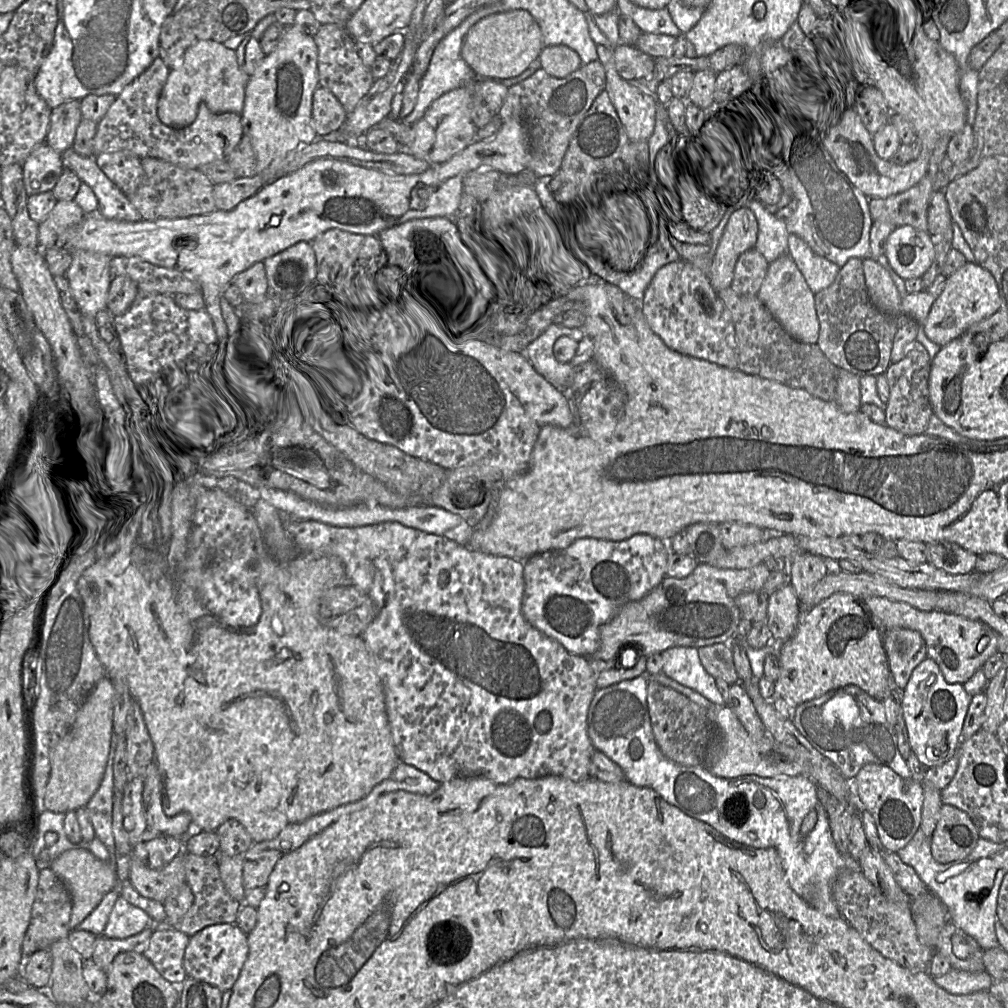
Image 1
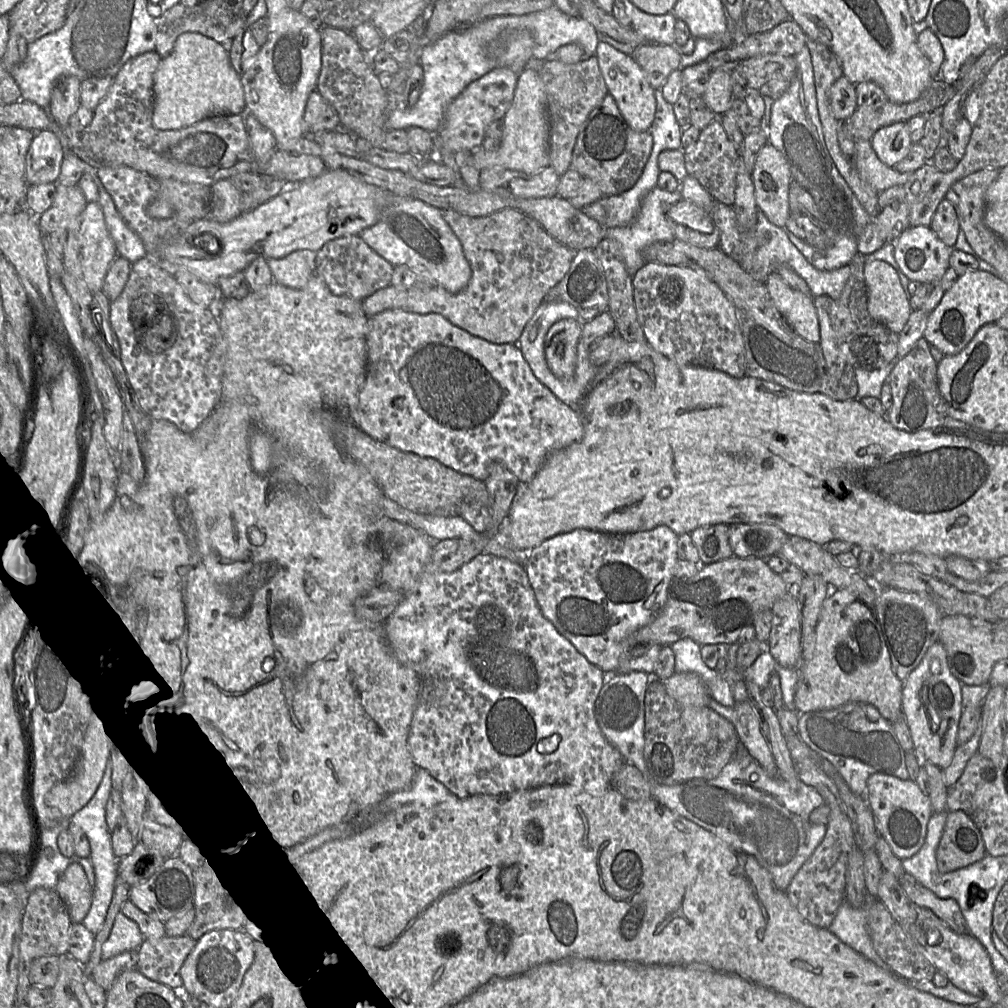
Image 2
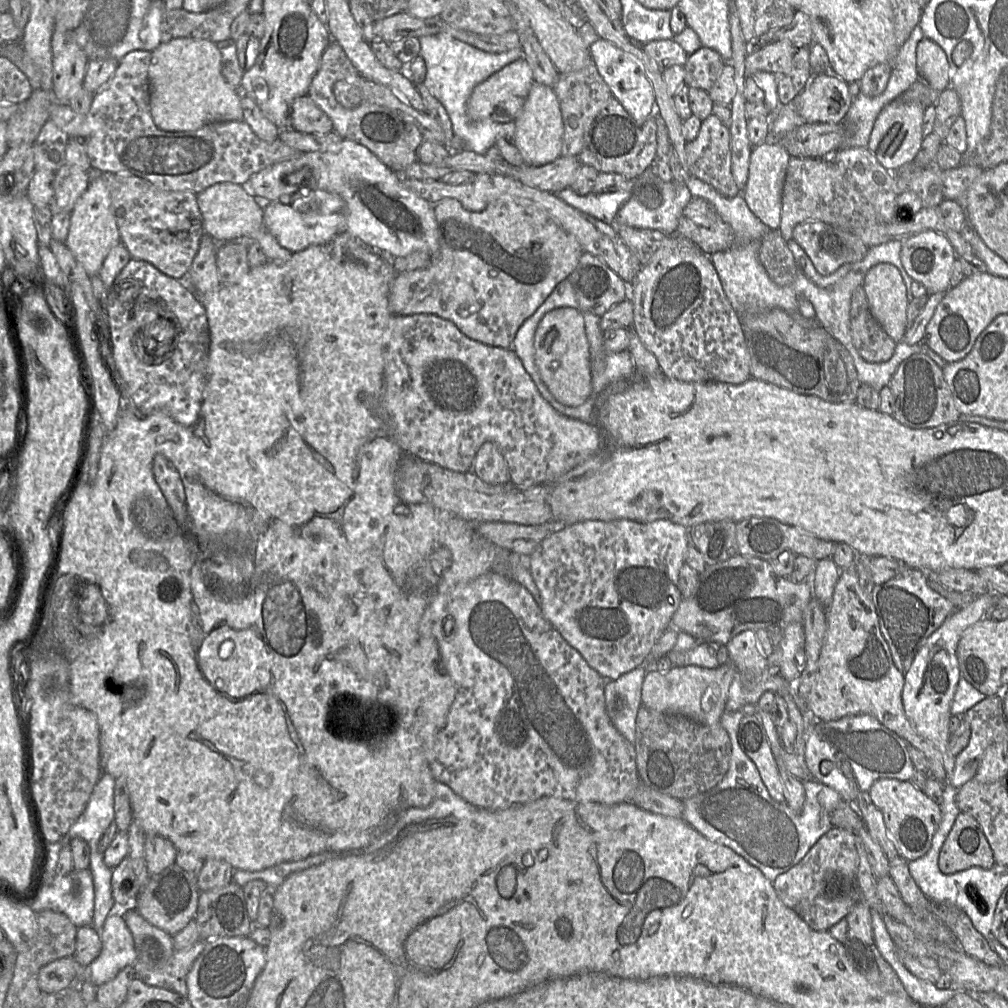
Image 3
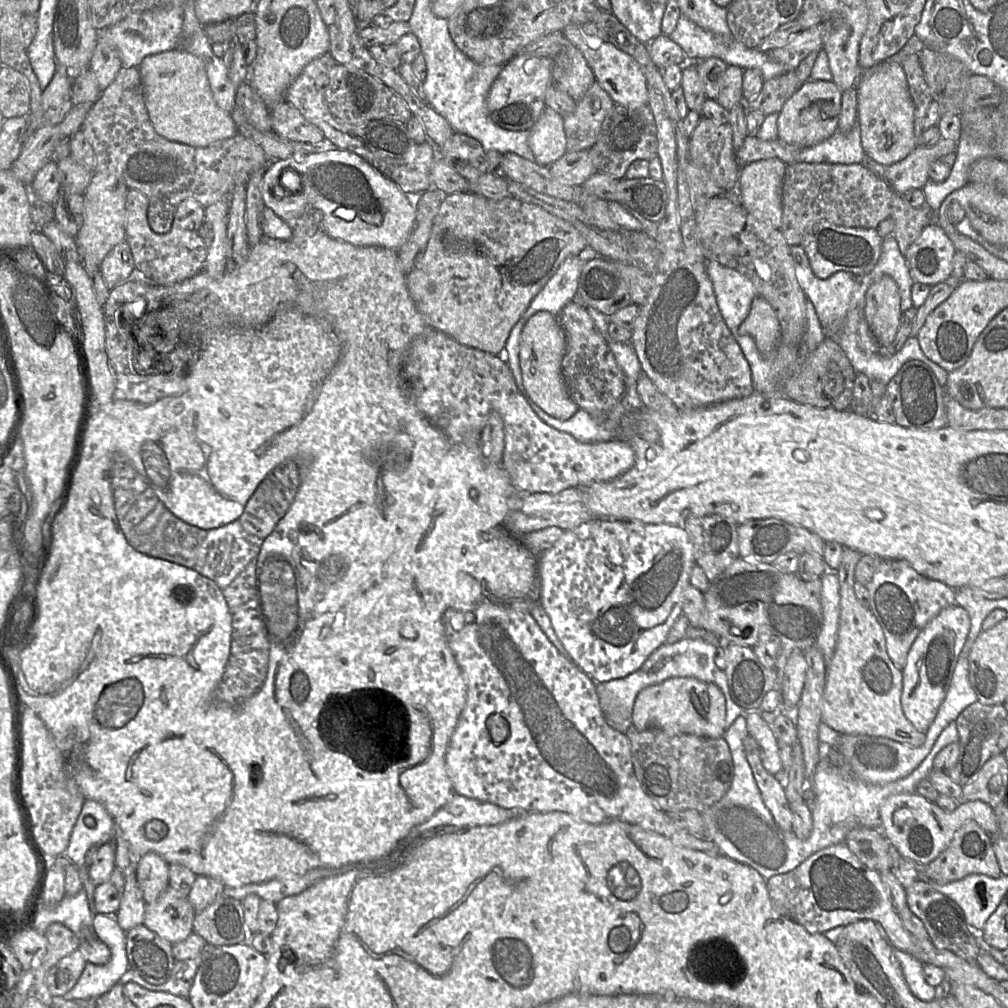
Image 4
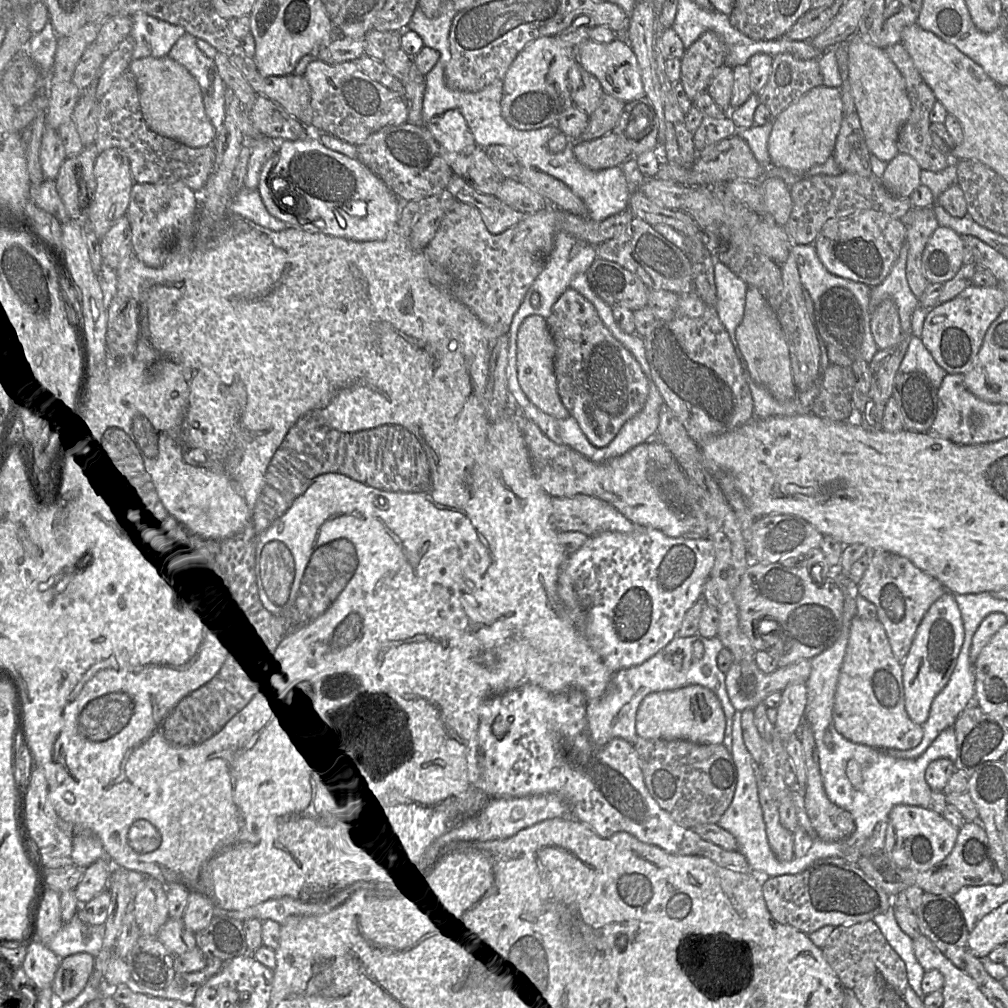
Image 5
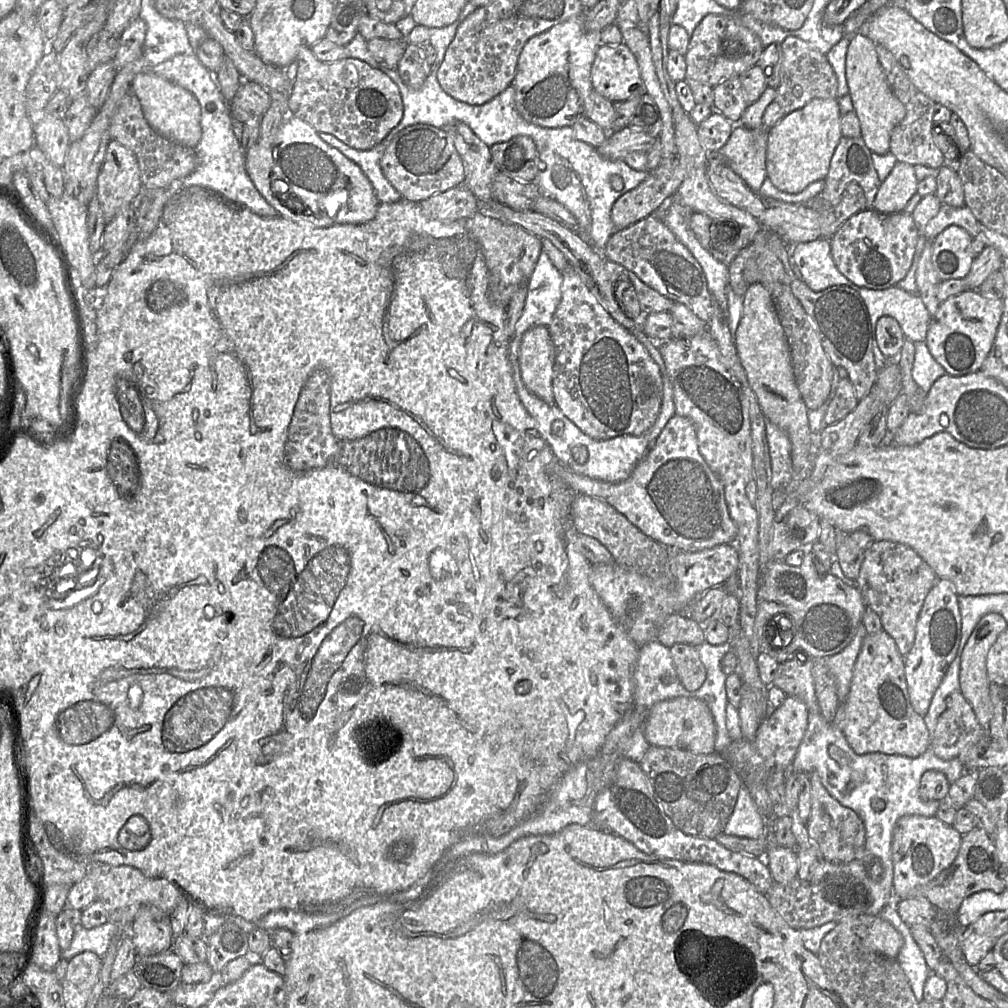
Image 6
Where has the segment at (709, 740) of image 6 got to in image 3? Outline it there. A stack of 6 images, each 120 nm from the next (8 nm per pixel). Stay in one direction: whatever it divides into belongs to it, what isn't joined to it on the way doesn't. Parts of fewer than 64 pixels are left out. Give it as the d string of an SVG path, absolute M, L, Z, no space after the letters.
M728 661L715 669L696 665L672 667L668 672L650 669L642 684L641 705L662 713L689 718L704 725L720 723L736 667Z

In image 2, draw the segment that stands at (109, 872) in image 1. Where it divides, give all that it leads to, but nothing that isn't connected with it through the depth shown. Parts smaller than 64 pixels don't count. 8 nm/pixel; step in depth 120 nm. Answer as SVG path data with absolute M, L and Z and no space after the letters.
M72 862L61 874L55 891L64 902L71 923L81 923L90 909L93 887L78 862Z

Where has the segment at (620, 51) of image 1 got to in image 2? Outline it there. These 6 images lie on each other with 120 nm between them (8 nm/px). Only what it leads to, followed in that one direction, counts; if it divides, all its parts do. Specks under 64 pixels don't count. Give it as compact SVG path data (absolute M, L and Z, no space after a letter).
M647 43L637 47L632 57L643 70L650 86L659 90L673 71L681 69L681 55L676 46Z

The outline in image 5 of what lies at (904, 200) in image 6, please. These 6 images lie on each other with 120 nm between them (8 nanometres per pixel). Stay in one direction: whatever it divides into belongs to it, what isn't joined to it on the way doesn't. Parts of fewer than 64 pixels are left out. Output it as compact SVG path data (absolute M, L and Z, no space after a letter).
M899 153L888 162L880 182L892 196L899 199L907 199L921 185L921 170L914 158L907 154Z

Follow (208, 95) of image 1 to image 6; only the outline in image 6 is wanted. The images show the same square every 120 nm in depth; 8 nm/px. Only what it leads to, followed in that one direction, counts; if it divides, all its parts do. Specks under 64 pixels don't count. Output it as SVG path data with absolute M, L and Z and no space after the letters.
M149 70L135 76L132 89L141 103L146 121L154 131L174 143L195 148L201 139L202 130L200 104L191 92Z

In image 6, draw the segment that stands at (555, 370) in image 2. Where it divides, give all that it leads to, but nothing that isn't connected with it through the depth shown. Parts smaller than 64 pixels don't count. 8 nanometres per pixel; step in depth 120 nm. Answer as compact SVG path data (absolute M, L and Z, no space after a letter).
M533 326L522 337L519 363L526 388L548 404L554 404L555 347L546 326Z

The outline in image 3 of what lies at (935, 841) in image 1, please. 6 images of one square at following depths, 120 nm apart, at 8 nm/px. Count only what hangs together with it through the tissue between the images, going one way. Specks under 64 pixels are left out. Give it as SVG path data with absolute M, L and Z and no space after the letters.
M959 812L938 857L943 874L972 867L990 869L995 865L993 852L979 825L968 813Z

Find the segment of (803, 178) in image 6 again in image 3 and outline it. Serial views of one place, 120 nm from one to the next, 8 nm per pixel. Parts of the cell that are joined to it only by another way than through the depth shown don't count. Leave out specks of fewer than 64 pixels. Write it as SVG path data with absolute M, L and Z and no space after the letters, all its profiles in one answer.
M825 72L814 75L791 102L805 124L837 124L844 121L853 100L849 84L833 72Z

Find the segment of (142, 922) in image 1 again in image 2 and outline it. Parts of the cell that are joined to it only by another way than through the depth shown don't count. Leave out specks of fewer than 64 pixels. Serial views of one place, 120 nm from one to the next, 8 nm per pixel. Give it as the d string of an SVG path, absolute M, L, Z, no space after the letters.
M119 911L110 934L102 945L101 960L109 959L124 951L138 950L143 940L138 925Z

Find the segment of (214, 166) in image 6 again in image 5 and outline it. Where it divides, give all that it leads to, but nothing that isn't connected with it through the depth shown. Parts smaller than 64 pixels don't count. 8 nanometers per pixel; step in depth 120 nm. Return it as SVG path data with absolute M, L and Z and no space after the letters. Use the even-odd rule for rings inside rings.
M184 33L176 41L167 56L184 66L197 81L205 113L217 133L226 114L225 85L214 60L197 47L196 38L189 33ZM243 187L229 203L229 212L272 231L282 231L288 227L267 211L257 189Z

